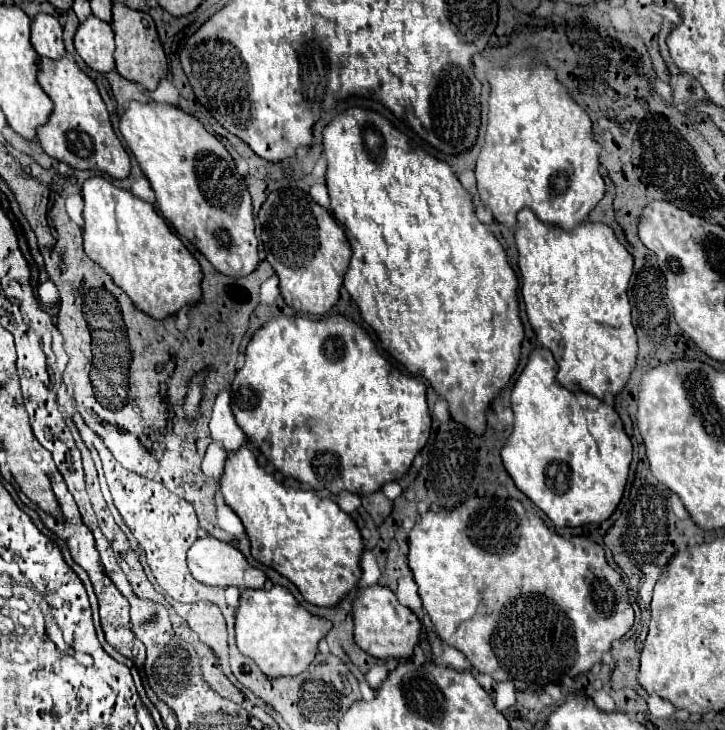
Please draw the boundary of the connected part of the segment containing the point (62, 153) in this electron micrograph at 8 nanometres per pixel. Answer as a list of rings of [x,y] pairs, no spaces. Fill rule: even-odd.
[[[64,56],[60,60],[42,58],[38,82],[54,102],[50,118],[36,130],[36,138],[44,152],[72,168],[98,170],[112,178],[126,178],[130,174],[130,158],[112,130],[106,104],[102,102],[94,80],[72,58]]]

